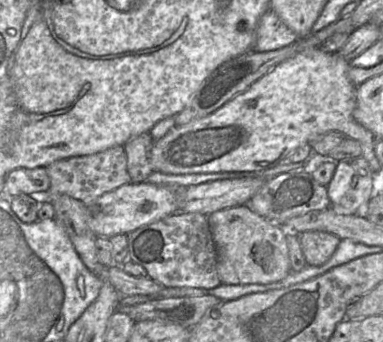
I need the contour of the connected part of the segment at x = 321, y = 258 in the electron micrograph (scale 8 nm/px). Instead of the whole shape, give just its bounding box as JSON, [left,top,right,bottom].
[298,231,341,267]

